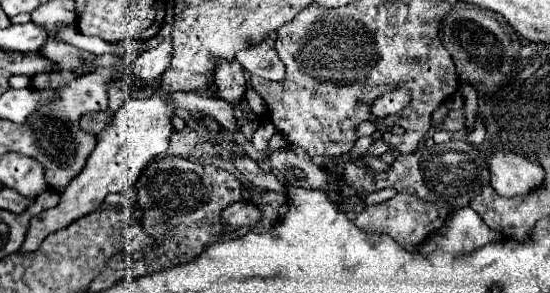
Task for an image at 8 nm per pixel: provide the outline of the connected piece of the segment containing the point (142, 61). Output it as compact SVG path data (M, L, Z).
M165 23L161 29L161 35L163 35L161 43L155 49L141 53L133 63L135 77L139 77L145 87L153 87L155 77L163 75L165 69L169 69L169 65L171 65L171 53L173 53L171 29L173 29L173 25Z

